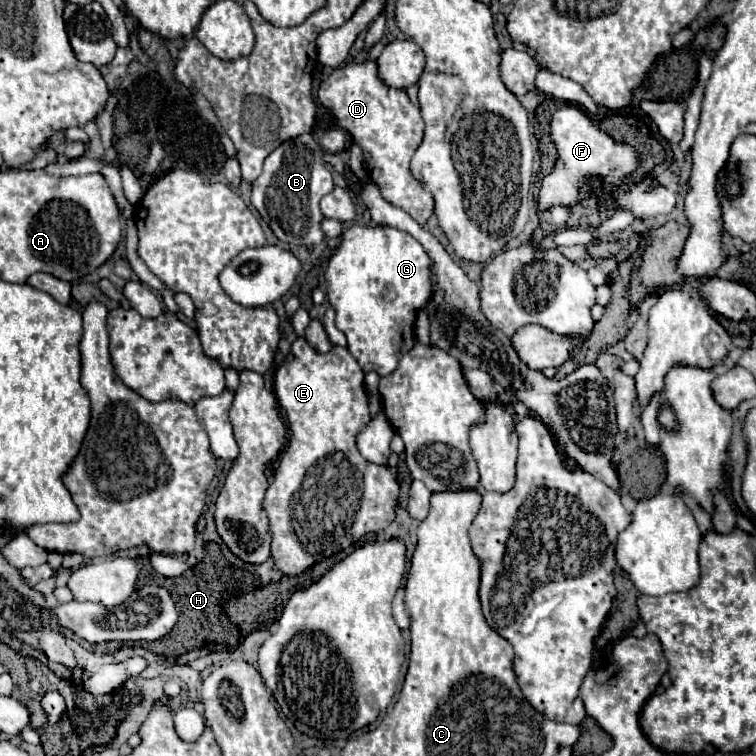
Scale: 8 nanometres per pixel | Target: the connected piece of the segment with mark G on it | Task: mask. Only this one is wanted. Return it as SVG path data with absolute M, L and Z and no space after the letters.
M351 226L343 232L343 240L335 254L329 258L325 270L327 300L335 308L337 328L347 336L347 348L351 356L359 362L363 372L377 372L379 376L397 370L401 354L405 354L415 338L413 324L415 314L429 300L433 290L433 262L425 254L423 246L409 234L391 226Z

